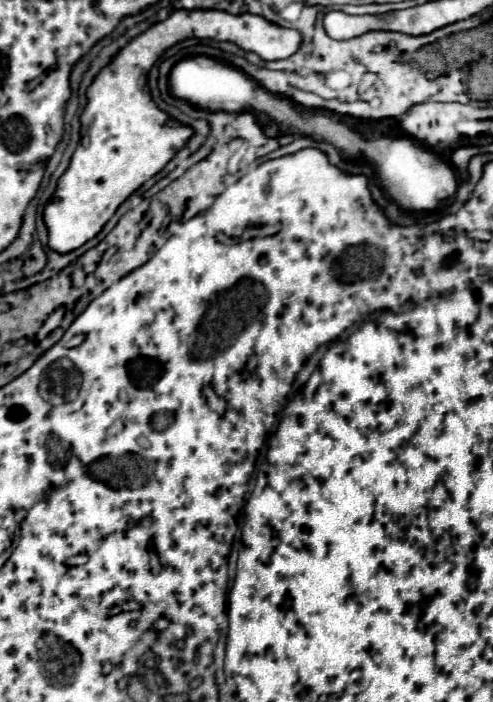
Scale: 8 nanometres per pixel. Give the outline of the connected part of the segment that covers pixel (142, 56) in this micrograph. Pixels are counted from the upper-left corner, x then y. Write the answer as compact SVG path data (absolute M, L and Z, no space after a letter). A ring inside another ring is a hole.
M175 10L163 22L153 24L129 40L113 56L113 60L101 68L85 92L87 104L79 118L81 142L43 212L51 250L65 254L97 236L105 222L115 214L119 204L123 204L127 196L133 194L145 180L161 172L163 166L191 138L193 130L189 126L167 124L169 116L153 104L151 94L137 88L141 72L151 68L167 48L185 38L233 42L245 52L259 54L263 60L287 58L295 54L301 44L299 32L277 26L263 16L233 16L221 10Z

